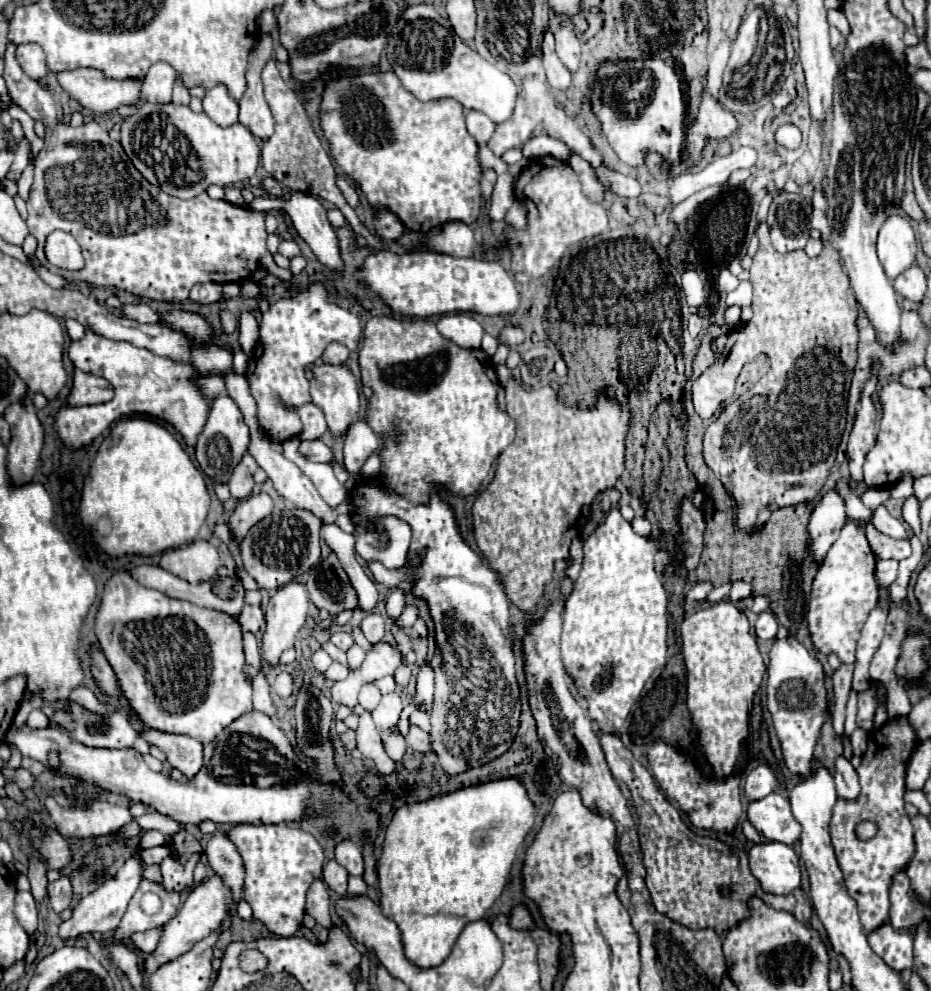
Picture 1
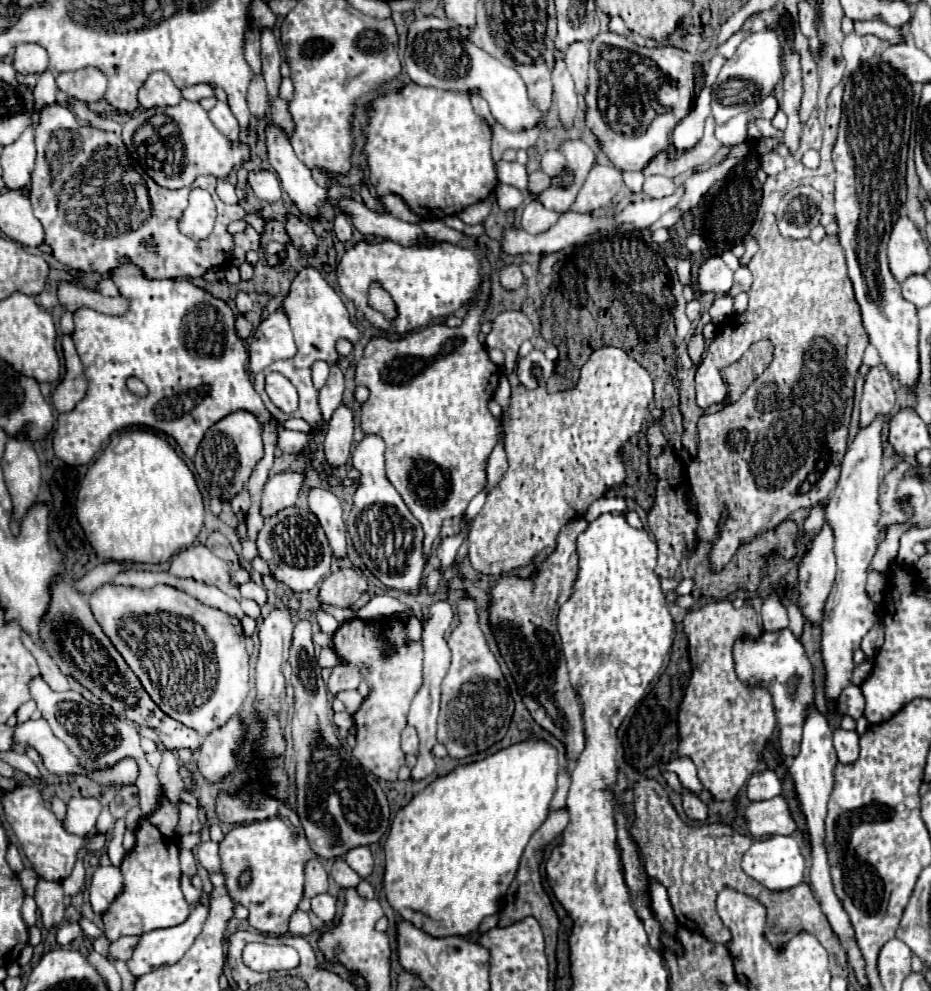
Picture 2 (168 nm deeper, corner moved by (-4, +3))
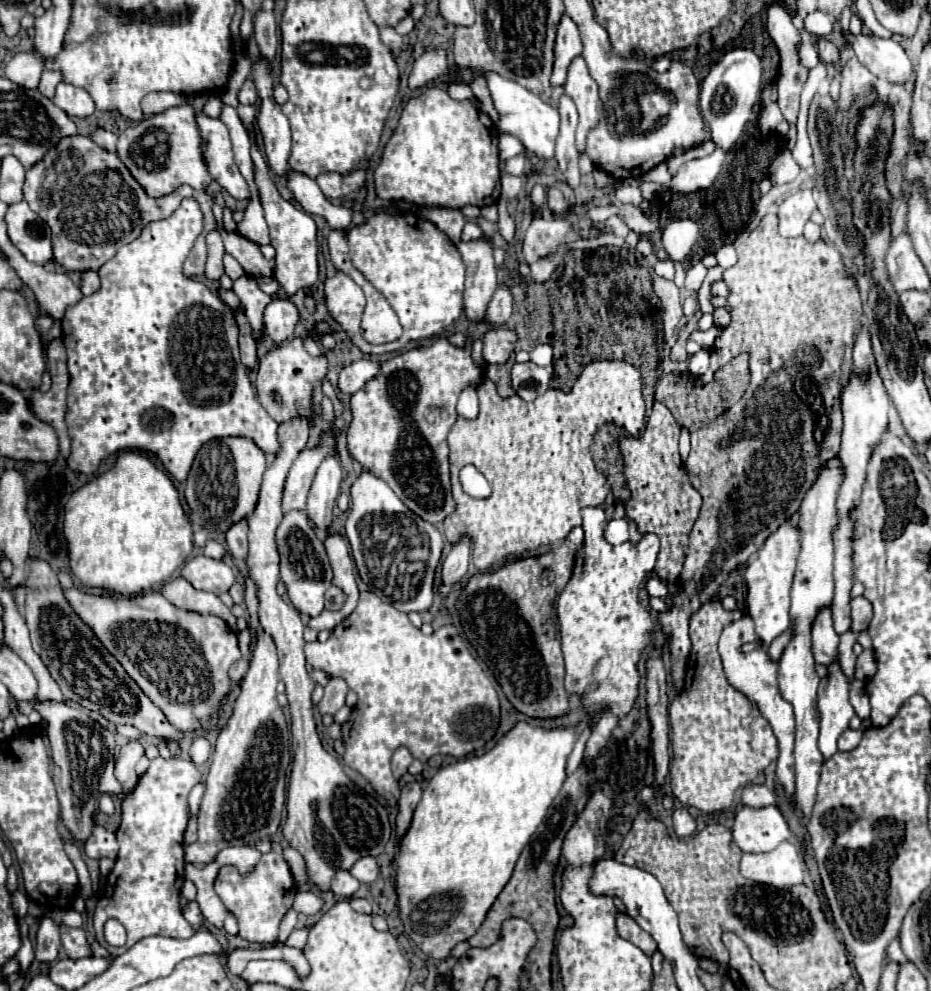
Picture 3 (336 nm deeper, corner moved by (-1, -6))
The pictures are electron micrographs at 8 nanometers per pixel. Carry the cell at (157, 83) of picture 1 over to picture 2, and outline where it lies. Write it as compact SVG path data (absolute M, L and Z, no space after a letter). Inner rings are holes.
M152 73L138 93L138 101L142 107L168 107L178 105L182 99L180 89L172 83L166 73Z

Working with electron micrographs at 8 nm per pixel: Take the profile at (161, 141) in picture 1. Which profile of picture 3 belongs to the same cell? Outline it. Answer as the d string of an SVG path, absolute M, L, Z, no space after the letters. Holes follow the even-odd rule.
M183 104L177 108L169 108L163 114L143 118L139 124L129 126L119 134L117 154L149 196L153 198L167 196L183 184L195 190L205 190L213 182L205 166L203 154L205 140L197 130L195 116L197 112L193 110L193 106Z

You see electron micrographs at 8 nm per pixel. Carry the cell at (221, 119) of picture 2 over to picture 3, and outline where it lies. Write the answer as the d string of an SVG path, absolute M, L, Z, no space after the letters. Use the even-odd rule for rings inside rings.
M205 114L197 116L197 124L205 140L203 154L213 180L217 180L233 198L239 198L239 200L249 198L251 196L249 184L237 172L237 166L233 162L231 138L229 138L227 126L221 120L207 118Z

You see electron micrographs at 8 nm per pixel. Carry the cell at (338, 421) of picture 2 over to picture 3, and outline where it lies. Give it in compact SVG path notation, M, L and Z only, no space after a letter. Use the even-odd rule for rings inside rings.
M337 456L325 458L317 468L309 500L307 500L307 518L313 520L315 526L327 528L333 518L333 506L339 496L339 484L343 480L343 468Z

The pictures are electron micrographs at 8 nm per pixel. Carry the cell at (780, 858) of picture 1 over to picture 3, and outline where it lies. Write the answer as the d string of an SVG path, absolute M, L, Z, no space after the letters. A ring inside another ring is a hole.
M781 842L767 854L743 854L741 874L753 882L785 888L803 884L805 860L801 850L791 842Z

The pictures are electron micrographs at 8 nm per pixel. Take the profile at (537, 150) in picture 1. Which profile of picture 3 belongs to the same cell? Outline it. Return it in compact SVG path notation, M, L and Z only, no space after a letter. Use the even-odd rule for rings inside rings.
M577 56L571 62L563 88L565 88L565 94L575 102L575 106L579 110L577 150L585 152L585 134L591 126L597 124L597 120L601 116L601 102L599 102L599 94L597 94L597 84L591 80L583 56Z

